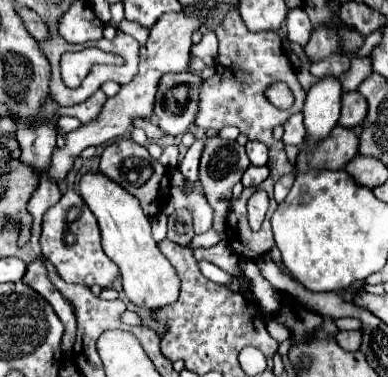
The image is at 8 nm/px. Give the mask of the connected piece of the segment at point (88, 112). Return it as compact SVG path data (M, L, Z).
M99 89L95 95L91 95L87 99L87 103L83 103L79 107L77 105L75 107L65 107L63 109L63 115L75 115L81 121L91 121L91 119L95 119L101 113L105 101L107 101L107 95Z

